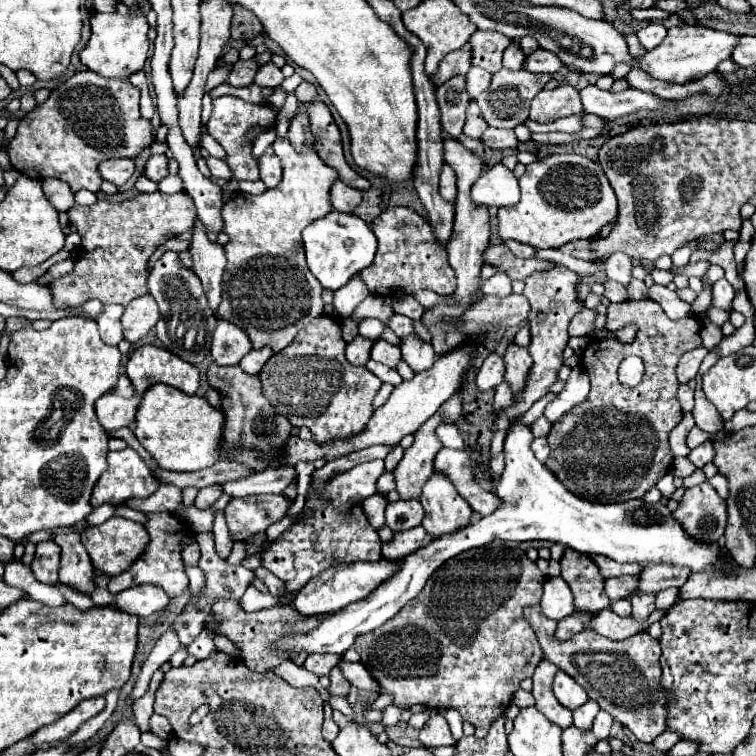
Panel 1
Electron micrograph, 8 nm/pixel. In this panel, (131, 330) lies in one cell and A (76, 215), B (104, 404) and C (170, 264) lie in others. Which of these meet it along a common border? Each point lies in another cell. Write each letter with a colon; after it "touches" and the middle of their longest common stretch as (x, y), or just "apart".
A: touches (136, 297)
B: apart
C: touches (157, 307)

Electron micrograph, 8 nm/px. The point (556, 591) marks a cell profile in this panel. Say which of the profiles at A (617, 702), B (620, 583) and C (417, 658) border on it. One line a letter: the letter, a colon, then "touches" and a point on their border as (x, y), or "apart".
A: touches (546, 615)
B: apart
C: touches (542, 590)

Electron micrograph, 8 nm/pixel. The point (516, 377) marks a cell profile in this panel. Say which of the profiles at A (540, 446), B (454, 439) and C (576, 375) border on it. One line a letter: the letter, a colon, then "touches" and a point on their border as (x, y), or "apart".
A: apart
B: apart
C: apart

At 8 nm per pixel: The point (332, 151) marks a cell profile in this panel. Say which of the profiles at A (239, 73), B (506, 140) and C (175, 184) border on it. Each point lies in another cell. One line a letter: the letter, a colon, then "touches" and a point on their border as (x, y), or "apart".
A: apart
B: apart
C: apart

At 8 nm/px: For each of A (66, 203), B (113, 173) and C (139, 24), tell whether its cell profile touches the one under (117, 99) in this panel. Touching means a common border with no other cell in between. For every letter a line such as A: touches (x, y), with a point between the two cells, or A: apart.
A: touches (60, 180)
B: touches (110, 159)
C: touches (105, 76)

